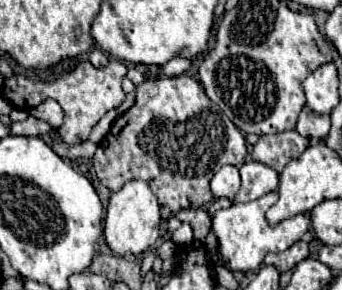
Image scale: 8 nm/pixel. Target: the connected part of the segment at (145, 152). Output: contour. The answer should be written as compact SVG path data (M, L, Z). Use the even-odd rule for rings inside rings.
M187 75L179 77L155 77L147 79L141 85L137 85L137 99L131 109L127 109L123 115L119 115L109 135L97 145L97 151L93 155L93 169L99 177L99 181L109 191L119 191L127 181L141 179L147 181L155 197L159 199L159 205L167 205L173 213L189 207L203 207L205 203L211 203L215 197L209 189L209 181L215 175L217 167L223 165L235 165L241 167L247 157L247 141L239 133L239 129L225 117L225 113L207 99L201 83Z

